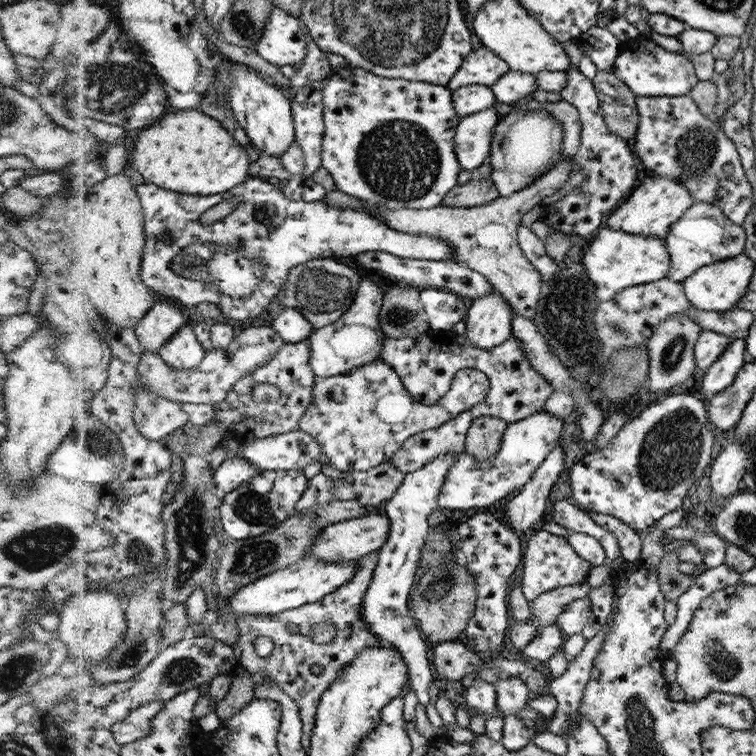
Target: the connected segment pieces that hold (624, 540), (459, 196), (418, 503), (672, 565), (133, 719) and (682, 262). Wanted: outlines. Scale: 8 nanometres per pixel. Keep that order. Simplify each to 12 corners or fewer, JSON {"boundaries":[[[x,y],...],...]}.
{"boundaries":[[[587,510],[592,520],[610,531],[628,561],[640,559],[642,539],[628,523]],[[490,177],[456,185],[444,207],[472,208],[499,197]],[[456,464],[406,473],[382,511],[391,532],[360,611],[403,654],[426,707],[432,670],[408,612],[428,517]],[[666,551],[657,570],[666,600],[678,597],[709,566],[703,562],[693,574],[679,569],[678,552]],[[148,702],[115,725],[121,745],[138,743],[154,733],[154,718],[166,705]],[[695,202],[664,241],[674,282],[743,253],[747,233]]]}

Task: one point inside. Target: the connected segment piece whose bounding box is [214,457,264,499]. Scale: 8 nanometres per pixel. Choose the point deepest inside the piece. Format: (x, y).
(234, 472)

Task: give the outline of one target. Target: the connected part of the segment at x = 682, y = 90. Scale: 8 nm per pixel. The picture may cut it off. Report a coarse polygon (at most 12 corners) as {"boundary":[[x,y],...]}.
{"boundary":[[646,36],[621,43],[611,68],[636,97],[688,95],[691,57]]}

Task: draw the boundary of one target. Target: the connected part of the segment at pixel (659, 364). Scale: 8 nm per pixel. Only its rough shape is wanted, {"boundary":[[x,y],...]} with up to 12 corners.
{"boundary":[[676,313],[646,344],[653,393],[694,374],[701,331]]}

